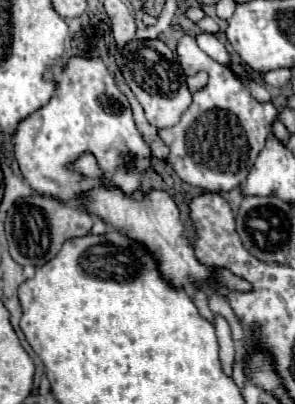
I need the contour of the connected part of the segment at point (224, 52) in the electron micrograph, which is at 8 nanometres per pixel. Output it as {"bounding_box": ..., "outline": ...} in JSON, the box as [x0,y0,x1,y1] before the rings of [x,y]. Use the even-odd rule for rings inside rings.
{"bounding_box":[196,33,232,65],"outline":[[[198,33],[196,35],[196,43],[198,43],[198,47],[206,55],[216,59],[218,63],[222,63],[222,65],[230,65],[232,63],[232,57],[230,57],[228,49],[224,47],[224,43],[216,35],[212,35],[212,33]]]}

